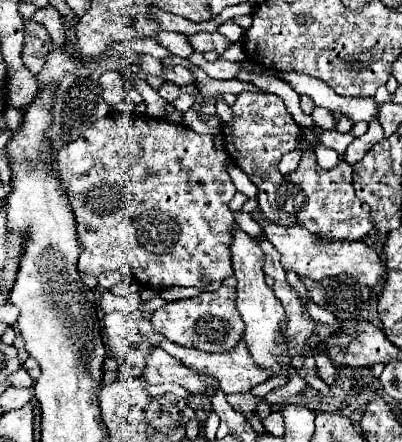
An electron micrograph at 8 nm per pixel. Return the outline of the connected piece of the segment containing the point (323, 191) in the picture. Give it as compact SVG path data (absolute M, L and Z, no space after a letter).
M242 91L232 105L234 119L230 125L222 125L224 149L230 159L252 179L258 187L258 205L266 219L276 225L292 227L300 225L322 241L360 241L372 229L368 205L364 205L352 187L352 167L342 161L334 169L322 169L314 151L304 151L296 171L282 175L278 163L282 155L296 149L294 137L300 129L288 113L284 101L272 93Z

